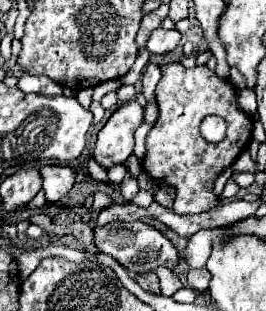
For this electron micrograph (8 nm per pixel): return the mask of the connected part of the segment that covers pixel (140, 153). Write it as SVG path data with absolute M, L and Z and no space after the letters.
M142 123L134 134L135 138L135 146L133 154L136 155L140 160L146 154L146 135L148 135L148 131L150 131L150 127L152 125L148 125L148 123Z

